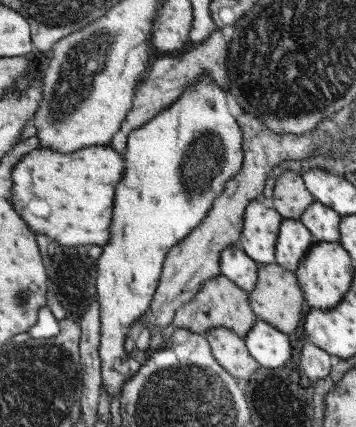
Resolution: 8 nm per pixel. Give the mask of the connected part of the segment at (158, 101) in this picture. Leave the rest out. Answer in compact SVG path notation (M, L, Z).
M217 29L206 41L198 44L192 51L179 55L167 54L154 61L152 66L148 67L144 77L138 81L134 101L132 101L132 109L126 113L124 121L120 123L118 133L112 137L108 146L116 151L124 152L129 133L142 127L156 113L168 109L168 105L172 105L176 101L176 97L180 97L187 90L184 88L192 88L196 81L200 81L202 75L212 77L216 81L216 86L227 91L229 83L226 61L228 61L228 37L226 37L225 29Z

